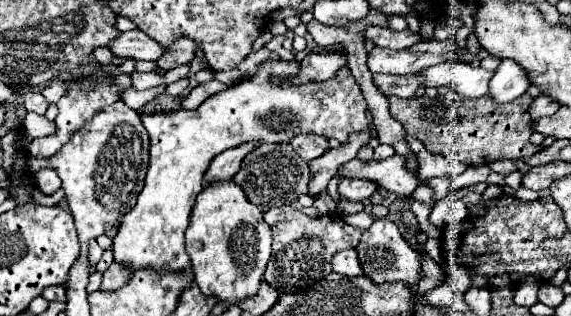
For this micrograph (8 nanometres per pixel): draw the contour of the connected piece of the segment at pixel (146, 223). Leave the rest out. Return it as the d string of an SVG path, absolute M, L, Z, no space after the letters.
M267 62L259 66L253 80L241 80L229 90L207 98L195 110L179 108L171 112L139 112L151 138L151 162L145 188L141 190L135 208L123 216L111 246L115 262L123 264L129 276L145 268L153 268L161 274L173 274L191 264L183 246L183 234L193 206L191 198L203 188L203 176L209 162L225 148L233 148L235 144L249 140L289 142L301 132L337 138L345 144L353 132L369 130L367 104L349 68L343 68L325 84L285 84L285 88L269 84L269 76L289 76L297 72L297 68L297 62Z

